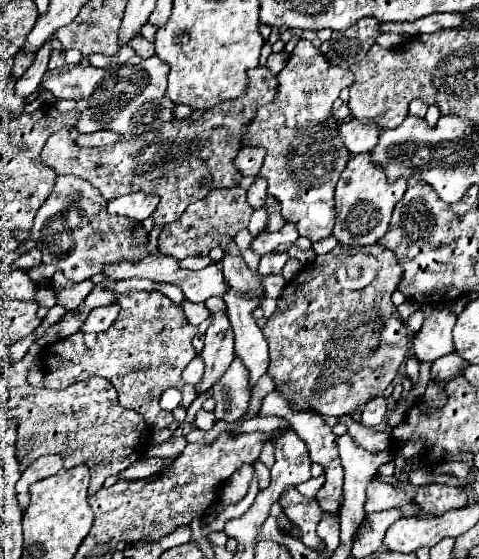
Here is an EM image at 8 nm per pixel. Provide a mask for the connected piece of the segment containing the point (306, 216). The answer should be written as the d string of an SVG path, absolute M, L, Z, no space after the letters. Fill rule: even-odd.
M300 39L294 51L290 53L288 65L278 73L278 97L268 105L260 107L254 119L246 125L242 133L242 143L262 145L266 149L266 159L260 169L260 175L268 181L268 195L276 197L282 205L282 217L286 223L294 223L298 233L308 237L312 243L316 239L326 239L334 227L334 187L350 161L350 151L342 143L342 135L338 135L338 121L330 115L332 103L338 99L340 89L350 87L354 77L349 69L334 67L326 61L326 57L316 49L310 41Z

